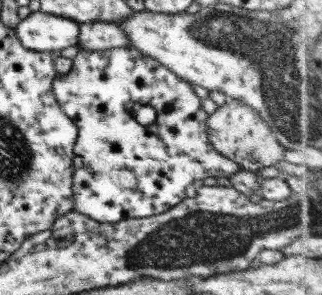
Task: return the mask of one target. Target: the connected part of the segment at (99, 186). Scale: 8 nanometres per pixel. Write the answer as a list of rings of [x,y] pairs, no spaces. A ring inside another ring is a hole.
[[[131,46],[99,52],[81,48],[73,61],[74,66],[67,74],[58,74],[53,79],[52,89],[61,110],[72,118],[78,129],[73,147],[73,200],[76,213],[111,224],[127,218],[147,218],[163,214],[185,200],[185,188],[195,180],[229,179],[229,176],[241,172],[241,165],[217,152],[209,142],[209,114],[201,107],[201,98],[189,81],[179,78],[154,58]],[[141,106],[155,108],[156,120],[153,124],[143,126],[135,120],[135,112]]]

